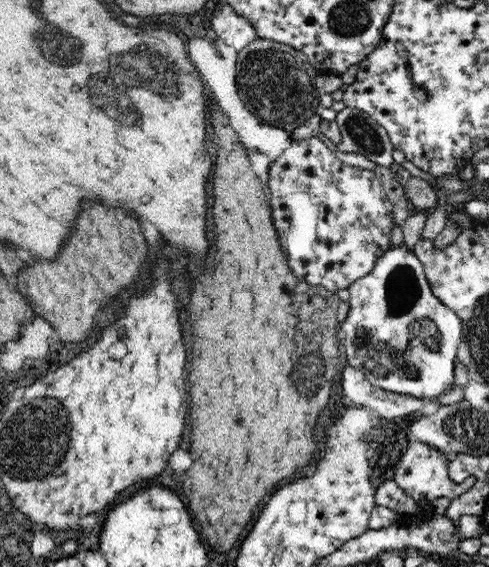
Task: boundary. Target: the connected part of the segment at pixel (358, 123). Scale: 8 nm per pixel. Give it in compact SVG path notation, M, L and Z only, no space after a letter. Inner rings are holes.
M345 107L336 114L341 141L337 150L366 156L375 165L390 167L394 162L394 147L383 126L358 108Z

